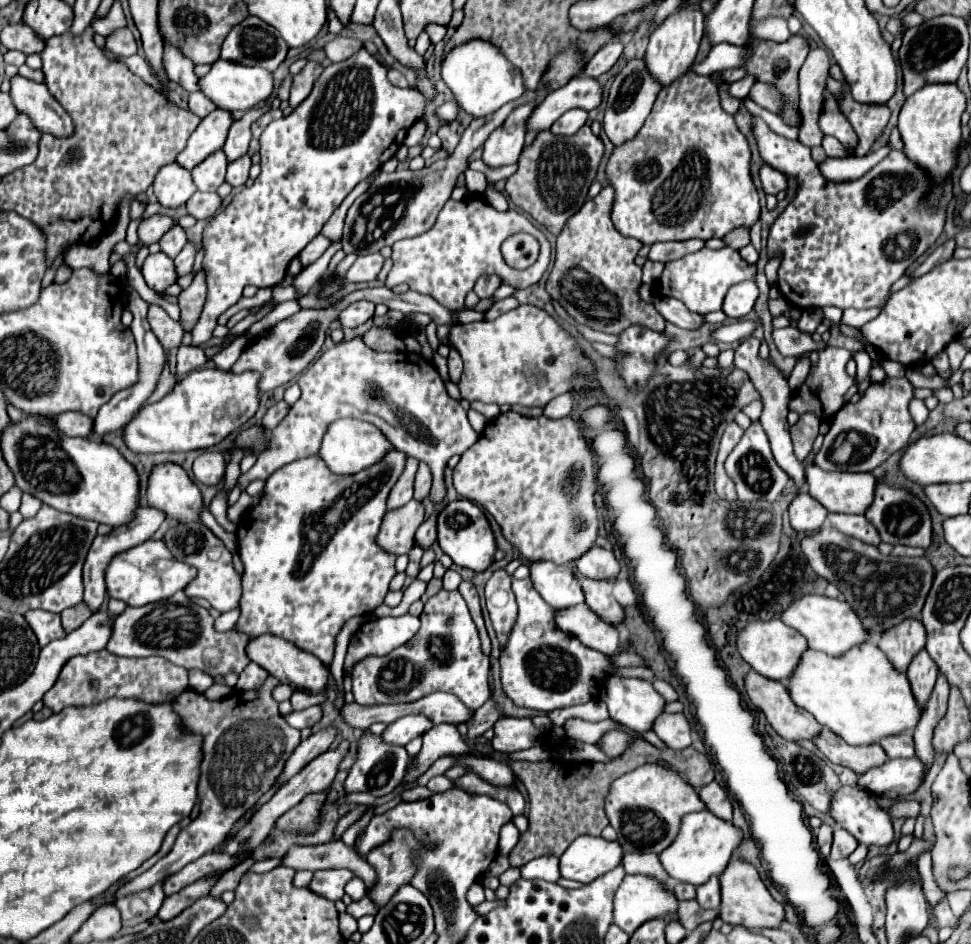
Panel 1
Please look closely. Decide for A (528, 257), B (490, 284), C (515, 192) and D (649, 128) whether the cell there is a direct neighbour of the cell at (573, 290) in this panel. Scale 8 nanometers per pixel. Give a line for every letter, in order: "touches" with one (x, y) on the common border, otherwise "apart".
A: apart
B: apart
C: touches (570, 217)
D: touches (614, 225)

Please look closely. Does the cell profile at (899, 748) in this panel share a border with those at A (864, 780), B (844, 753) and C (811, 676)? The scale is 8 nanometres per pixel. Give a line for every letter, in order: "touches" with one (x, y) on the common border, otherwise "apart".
A: touches (902, 757)
B: touches (883, 750)
C: touches (895, 734)

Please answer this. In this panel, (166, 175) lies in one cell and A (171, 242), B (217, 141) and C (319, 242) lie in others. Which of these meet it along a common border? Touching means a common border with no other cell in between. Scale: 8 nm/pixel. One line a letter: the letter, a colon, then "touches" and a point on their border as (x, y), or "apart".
A: apart
B: touches (181, 166)
C: apart

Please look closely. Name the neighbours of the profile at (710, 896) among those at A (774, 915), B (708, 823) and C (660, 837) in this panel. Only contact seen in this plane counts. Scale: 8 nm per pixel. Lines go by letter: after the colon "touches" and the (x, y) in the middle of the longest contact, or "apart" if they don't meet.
A: touches (720, 892)
B: touches (708, 879)
C: apart

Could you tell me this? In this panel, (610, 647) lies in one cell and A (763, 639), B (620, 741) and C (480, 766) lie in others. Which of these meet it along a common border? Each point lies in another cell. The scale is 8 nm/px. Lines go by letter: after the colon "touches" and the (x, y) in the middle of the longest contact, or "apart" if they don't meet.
A: apart
B: apart
C: apart

